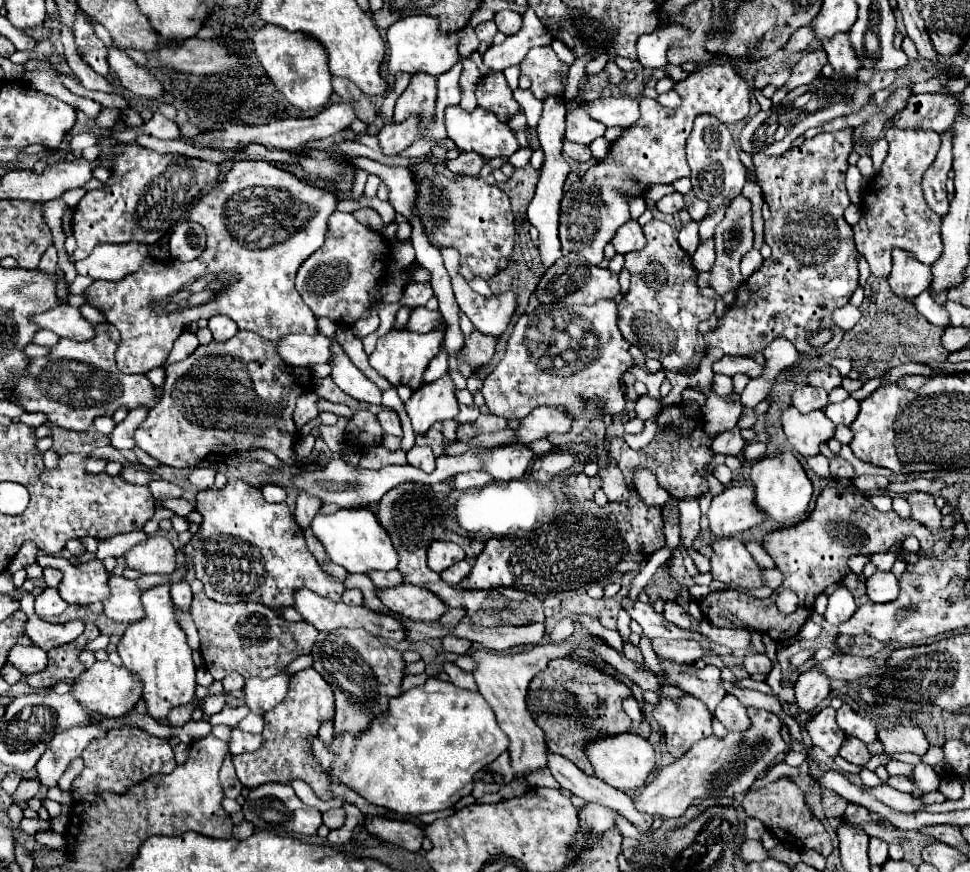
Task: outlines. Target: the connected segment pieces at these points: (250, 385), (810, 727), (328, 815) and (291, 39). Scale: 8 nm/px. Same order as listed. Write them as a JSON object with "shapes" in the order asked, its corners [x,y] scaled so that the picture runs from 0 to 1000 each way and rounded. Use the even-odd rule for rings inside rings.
{"shapes":[[[[244,381],[234,392],[220,390],[213,397],[205,397],[195,411],[176,417],[172,424],[166,456],[160,468],[154,470],[154,477],[139,493],[139,511],[164,528],[166,532],[178,537],[201,537],[213,521],[238,521],[232,518],[244,516],[253,518],[259,514],[275,514],[286,525],[302,530],[302,511],[306,507],[306,491],[302,486],[302,470],[306,450],[312,452],[321,447],[321,424],[302,422],[294,417],[286,404],[284,392],[273,390],[261,381]]],[[[853,810],[844,819],[840,819],[832,828],[830,835],[832,835],[834,844],[836,844],[838,856],[844,856],[853,865],[863,865],[867,853],[871,851],[871,842],[861,830],[861,814],[857,810]]],[[[345,927],[345,929],[337,929],[333,931],[333,945],[343,952],[343,950],[352,950],[356,945],[356,929],[354,927]]],[[[273,28],[261,41],[263,62],[273,78],[277,92],[284,96],[288,106],[308,126],[327,126],[333,124],[343,103],[341,103],[341,83],[337,76],[337,62],[327,46],[316,44],[310,37],[290,34],[290,30]]]]}

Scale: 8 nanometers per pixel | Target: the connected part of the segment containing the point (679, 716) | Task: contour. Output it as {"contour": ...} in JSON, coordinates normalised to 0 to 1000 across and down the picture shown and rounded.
{"contour":[[[704,796],[702,800],[681,798],[679,807],[673,810],[671,819],[686,837],[688,860],[696,869],[702,869],[716,851],[735,842],[735,821],[731,812],[712,796]]]}

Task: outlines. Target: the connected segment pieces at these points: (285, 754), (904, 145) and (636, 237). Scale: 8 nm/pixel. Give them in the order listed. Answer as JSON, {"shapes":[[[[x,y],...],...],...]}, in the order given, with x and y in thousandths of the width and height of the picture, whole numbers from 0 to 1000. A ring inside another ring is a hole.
{"shapes":[[[[314,766],[300,778],[296,800],[275,817],[273,823],[273,856],[261,865],[240,867],[244,892],[255,904],[263,904],[273,897],[298,897],[300,892],[314,894],[331,917],[341,917],[341,894],[335,883],[331,883],[327,869],[323,869],[321,849],[327,844],[333,828],[343,826],[343,791],[323,766]]],[[[923,144],[914,147],[912,154],[916,163],[916,177],[910,186],[908,197],[894,211],[888,232],[890,248],[879,259],[884,287],[894,296],[898,312],[906,319],[916,314],[919,287],[931,284],[941,289],[941,294],[952,303],[962,303],[970,296],[970,250],[958,243],[952,229],[949,202],[962,188],[964,177],[970,167],[970,156],[960,149],[927,149]]],[[[648,252],[646,257],[642,257],[636,264],[636,268],[632,271],[630,278],[632,278],[636,291],[646,291],[646,289],[653,289],[653,287],[661,287],[665,282],[665,271],[663,271],[659,255]]]]}

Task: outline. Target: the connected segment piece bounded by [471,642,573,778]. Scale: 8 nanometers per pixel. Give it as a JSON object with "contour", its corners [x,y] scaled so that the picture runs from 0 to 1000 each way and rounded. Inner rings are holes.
{"contour":[[[585,736],[582,739],[560,739],[560,741],[552,741],[545,748],[523,750],[523,752],[506,748],[506,745],[498,745],[498,743],[486,745],[486,752],[492,761],[492,766],[488,768],[488,775],[494,787],[494,794],[508,812],[516,837],[525,844],[525,867],[527,867],[527,878],[531,883],[531,892],[541,892],[547,885],[556,885],[564,881],[562,842],[549,828],[547,819],[543,817],[543,807],[541,807],[545,782],[549,780],[552,773],[556,773],[566,761],[566,757],[582,755],[589,750],[589,745],[591,741]]]}

